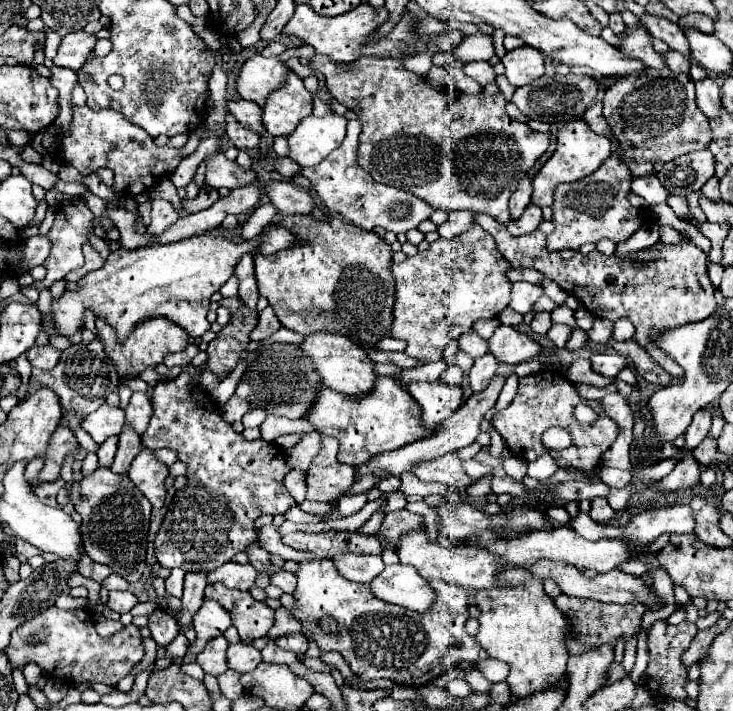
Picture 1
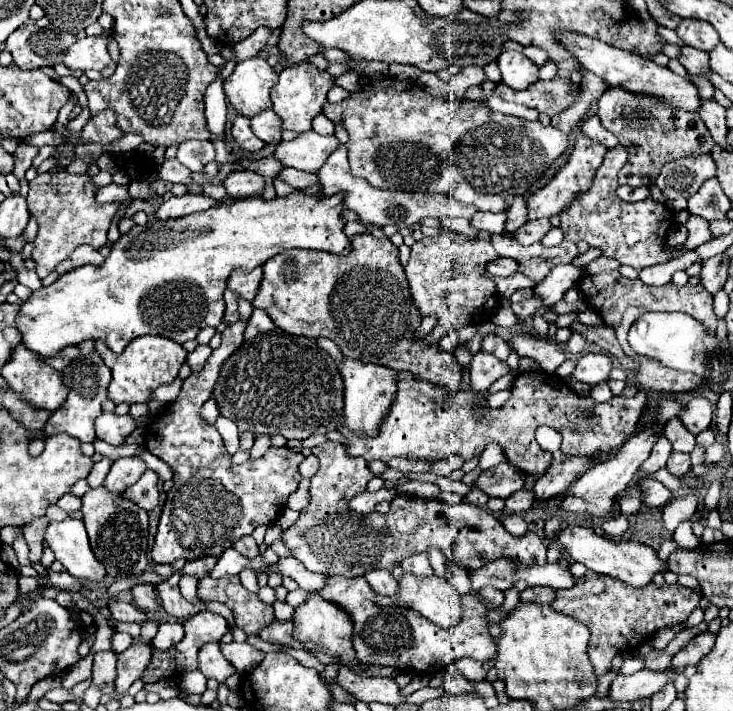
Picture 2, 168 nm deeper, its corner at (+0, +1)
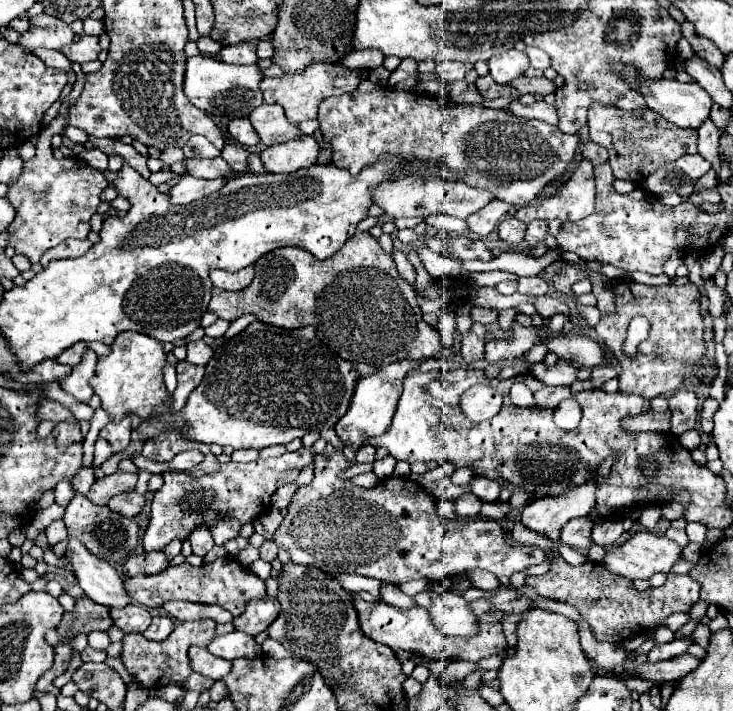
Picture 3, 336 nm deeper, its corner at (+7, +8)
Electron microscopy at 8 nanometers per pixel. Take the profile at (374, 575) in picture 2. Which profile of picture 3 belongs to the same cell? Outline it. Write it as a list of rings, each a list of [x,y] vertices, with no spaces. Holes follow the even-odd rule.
[[[384,585],[384,591],[382,591],[382,601],[386,601],[388,605],[394,605],[394,607],[400,607],[400,609],[410,609],[410,607],[416,607],[414,599],[404,595],[396,585]]]

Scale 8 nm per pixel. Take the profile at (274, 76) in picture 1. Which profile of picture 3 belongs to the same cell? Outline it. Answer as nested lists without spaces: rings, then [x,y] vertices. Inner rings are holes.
[[[198,55],[190,57],[186,63],[186,73],[184,73],[184,95],[188,101],[202,109],[210,117],[248,117],[258,105],[262,105],[262,93],[260,93],[260,81],[262,81],[262,71],[256,67],[248,65],[228,65],[216,57],[210,55]]]

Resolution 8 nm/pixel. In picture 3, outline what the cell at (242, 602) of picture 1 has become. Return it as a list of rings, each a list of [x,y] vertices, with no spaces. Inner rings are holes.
[[[234,557],[216,559],[202,567],[192,567],[188,563],[170,565],[166,571],[156,575],[136,575],[126,579],[128,593],[138,605],[144,607],[162,607],[168,601],[192,601],[192,603],[206,603],[206,605],[220,605],[228,609],[234,617],[242,615],[248,599],[264,597],[266,587],[260,577],[256,577],[250,569],[242,567]]]

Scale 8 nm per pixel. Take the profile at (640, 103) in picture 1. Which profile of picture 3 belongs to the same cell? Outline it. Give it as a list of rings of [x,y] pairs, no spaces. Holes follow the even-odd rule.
[[[596,105],[592,111],[588,111],[588,129],[588,137],[608,151],[608,163],[614,171],[614,177],[632,183],[642,183],[650,173],[656,171],[656,167],[676,161],[676,157],[696,153],[698,141],[696,131],[680,129],[650,109],[644,111],[644,119],[640,119],[636,111],[632,111],[632,115],[624,115],[624,111],[616,111],[616,107]]]

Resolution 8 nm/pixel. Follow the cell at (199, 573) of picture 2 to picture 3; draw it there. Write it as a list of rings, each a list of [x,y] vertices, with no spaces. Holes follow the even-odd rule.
[[[198,525],[198,527],[190,533],[188,541],[192,543],[194,553],[196,553],[196,555],[200,555],[200,557],[204,557],[204,555],[212,549],[212,545],[214,545],[212,535],[210,535],[210,529],[208,529],[206,525]]]

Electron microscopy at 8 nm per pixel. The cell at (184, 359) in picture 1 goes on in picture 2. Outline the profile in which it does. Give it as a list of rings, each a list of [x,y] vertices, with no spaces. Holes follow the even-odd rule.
[[[197,346],[193,352],[189,352],[189,356],[187,356],[185,362],[189,364],[189,368],[193,372],[199,372],[203,368],[203,364],[207,362],[209,356],[211,356],[211,348],[209,346]]]

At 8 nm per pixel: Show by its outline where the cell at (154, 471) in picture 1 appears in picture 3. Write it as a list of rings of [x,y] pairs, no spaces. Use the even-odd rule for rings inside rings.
[[[136,491],[124,493],[124,495],[116,495],[116,499],[110,499],[108,507],[110,507],[110,511],[114,511],[118,515],[136,517],[144,507],[144,495],[138,495]]]

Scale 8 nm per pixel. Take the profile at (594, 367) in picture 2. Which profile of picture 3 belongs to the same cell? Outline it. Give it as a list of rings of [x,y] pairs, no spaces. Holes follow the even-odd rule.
[[[558,361],[558,365],[544,365],[544,363],[536,363],[534,367],[528,369],[528,373],[534,377],[534,379],[540,379],[544,385],[552,385],[552,387],[558,387],[558,385],[572,385],[576,381],[576,367],[572,367],[570,363],[564,363],[564,361]]]

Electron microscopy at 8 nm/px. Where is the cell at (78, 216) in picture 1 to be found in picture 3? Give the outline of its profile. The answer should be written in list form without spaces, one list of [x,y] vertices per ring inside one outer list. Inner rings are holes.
[[[58,115],[50,126],[40,131],[36,157],[24,163],[18,181],[12,183],[6,193],[6,199],[16,209],[16,217],[8,227],[8,245],[14,247],[16,253],[26,255],[32,263],[38,263],[48,249],[62,243],[64,239],[86,239],[90,231],[90,217],[96,213],[96,207],[100,205],[100,193],[106,187],[104,173],[90,167],[86,161],[54,157],[51,137],[61,134],[64,127],[66,117]]]

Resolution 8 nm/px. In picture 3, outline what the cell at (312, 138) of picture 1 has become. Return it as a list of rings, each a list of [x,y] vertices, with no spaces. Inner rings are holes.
[[[304,135],[294,141],[276,143],[260,153],[264,169],[268,173],[294,173],[298,169],[310,167],[318,159],[318,143],[312,135]]]

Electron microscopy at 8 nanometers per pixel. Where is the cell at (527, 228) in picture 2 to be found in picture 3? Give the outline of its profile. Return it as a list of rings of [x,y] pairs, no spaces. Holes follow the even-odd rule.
[[[530,223],[528,231],[526,231],[526,243],[528,245],[542,243],[546,233],[548,233],[548,223]]]

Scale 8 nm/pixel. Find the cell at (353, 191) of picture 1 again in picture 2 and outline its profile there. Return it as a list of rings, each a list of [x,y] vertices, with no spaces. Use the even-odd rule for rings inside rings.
[[[341,144],[329,158],[327,162],[317,170],[319,184],[323,188],[323,196],[335,196],[343,194],[343,204],[345,208],[353,210],[361,224],[373,224],[373,226],[387,226],[395,224],[399,228],[403,226],[413,226],[419,220],[431,216],[431,218],[471,218],[475,214],[473,206],[455,202],[453,198],[447,198],[447,194],[423,194],[423,192],[401,192],[401,190],[383,190],[383,188],[371,188],[371,184],[365,178],[353,176],[349,172],[349,160],[347,160],[347,144]]]

